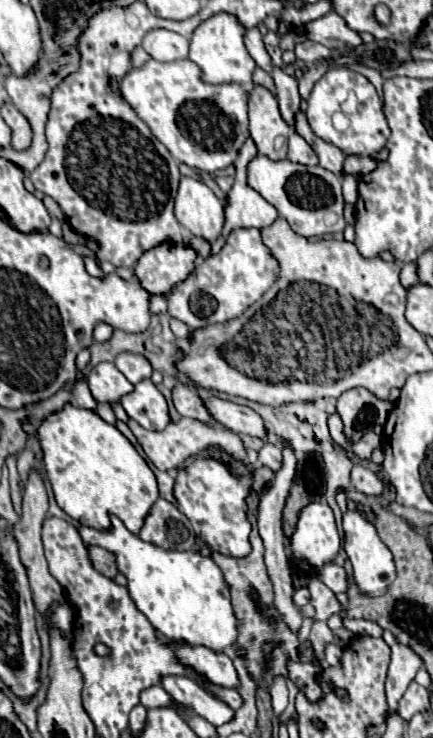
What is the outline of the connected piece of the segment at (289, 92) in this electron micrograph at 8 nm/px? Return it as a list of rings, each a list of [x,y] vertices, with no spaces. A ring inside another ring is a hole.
[[[274,68],[272,78],[276,82],[276,98],[280,104],[280,114],[282,114],[284,122],[294,128],[294,116],[296,116],[298,106],[300,106],[300,94],[298,94],[296,78],[288,76],[284,70],[278,70],[278,68]]]

